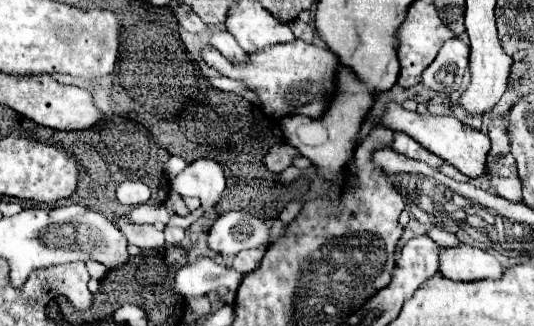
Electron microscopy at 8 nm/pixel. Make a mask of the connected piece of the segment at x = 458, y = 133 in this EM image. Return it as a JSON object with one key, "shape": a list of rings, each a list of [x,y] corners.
{"shape":[[[390,103],[386,107],[384,117],[378,121],[380,125],[392,129],[392,131],[404,131],[410,137],[414,137],[418,143],[422,143],[430,153],[442,157],[446,163],[454,165],[458,171],[462,171],[468,177],[480,177],[486,173],[486,157],[490,151],[490,139],[482,131],[476,131],[468,125],[462,125],[456,117],[436,117],[436,115],[420,115],[406,111],[398,103]]]}

